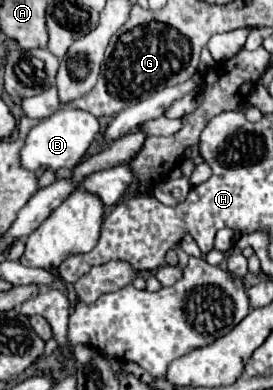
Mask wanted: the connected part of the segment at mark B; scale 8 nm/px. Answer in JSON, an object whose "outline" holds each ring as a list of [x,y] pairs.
{"outline":[[[62,108],[56,114],[48,116],[46,120],[40,120],[26,136],[24,148],[20,152],[20,164],[26,170],[36,170],[36,168],[48,168],[48,170],[58,170],[58,168],[76,168],[94,142],[94,136],[98,134],[98,120],[84,110],[74,110],[74,108]]]}

